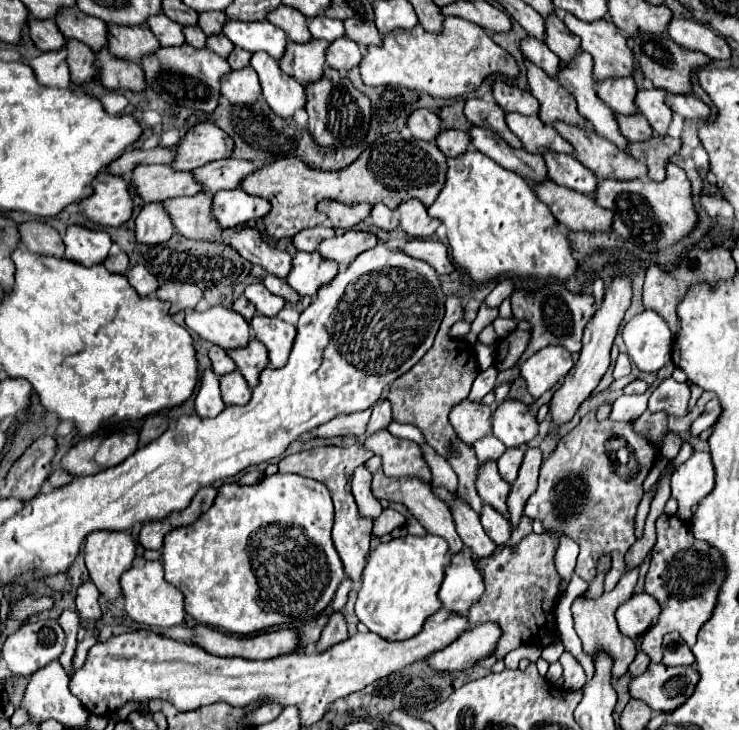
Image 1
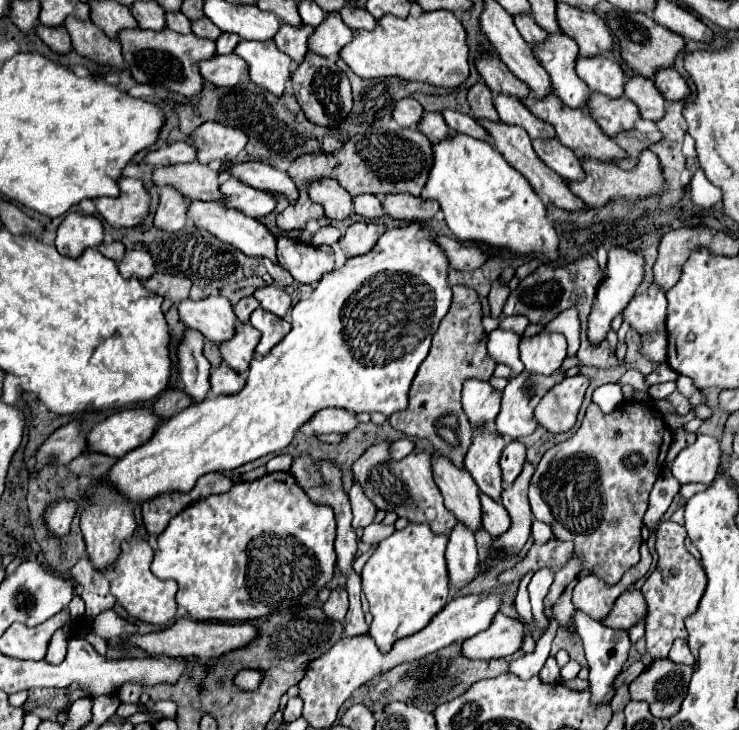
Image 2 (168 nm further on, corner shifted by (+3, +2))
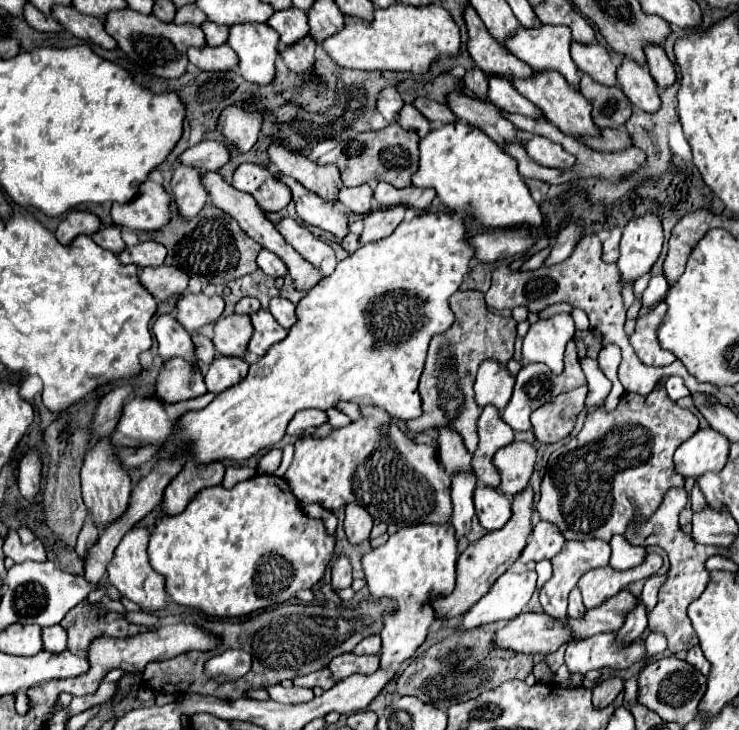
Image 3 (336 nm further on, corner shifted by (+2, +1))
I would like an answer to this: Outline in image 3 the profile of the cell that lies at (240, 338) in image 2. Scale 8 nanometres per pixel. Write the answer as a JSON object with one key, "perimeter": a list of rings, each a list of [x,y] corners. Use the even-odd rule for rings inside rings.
{"perimeter":[[[230,315],[222,317],[214,325],[214,347],[222,357],[244,357],[246,347],[252,339],[250,317]]]}

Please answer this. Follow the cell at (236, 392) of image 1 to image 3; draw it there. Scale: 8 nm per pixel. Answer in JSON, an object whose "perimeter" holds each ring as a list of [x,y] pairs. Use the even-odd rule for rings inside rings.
{"perimeter":[[[216,357],[210,369],[204,375],[206,387],[210,393],[222,393],[222,389],[228,389],[232,385],[238,385],[242,379],[246,379],[248,363],[238,357]]]}

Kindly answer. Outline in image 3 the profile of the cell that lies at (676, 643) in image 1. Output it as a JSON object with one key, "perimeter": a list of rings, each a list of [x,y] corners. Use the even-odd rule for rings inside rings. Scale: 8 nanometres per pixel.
{"perimeter":[[[696,645],[696,647],[692,647],[690,651],[688,651],[688,655],[686,655],[686,661],[690,663],[690,665],[694,665],[700,673],[708,673],[708,669],[710,669],[710,663],[706,661],[706,657],[702,655],[702,651],[700,651],[700,647]]]}

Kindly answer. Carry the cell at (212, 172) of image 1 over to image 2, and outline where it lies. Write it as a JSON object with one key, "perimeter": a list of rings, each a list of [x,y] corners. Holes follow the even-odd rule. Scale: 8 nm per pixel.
{"perimeter":[[[243,162],[243,164],[231,166],[227,170],[227,174],[239,178],[241,182],[245,182],[253,188],[267,190],[273,194],[283,194],[291,204],[295,204],[299,198],[297,184],[289,178],[289,174],[269,166],[265,162]]]}

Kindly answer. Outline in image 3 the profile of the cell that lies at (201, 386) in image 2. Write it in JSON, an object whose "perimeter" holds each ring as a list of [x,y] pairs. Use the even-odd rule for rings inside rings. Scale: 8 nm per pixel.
{"perimeter":[[[160,315],[156,319],[152,331],[158,339],[158,353],[164,361],[180,357],[184,361],[190,361],[192,367],[196,371],[200,371],[190,333],[172,315]]]}

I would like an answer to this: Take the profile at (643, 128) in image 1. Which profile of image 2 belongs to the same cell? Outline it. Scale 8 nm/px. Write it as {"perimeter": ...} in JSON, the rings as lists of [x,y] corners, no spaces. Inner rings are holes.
{"perimeter":[[[591,92],[589,100],[587,100],[587,108],[589,108],[589,114],[593,116],[593,120],[611,138],[623,130],[631,130],[635,126],[635,120],[639,118],[639,110],[625,96],[609,98],[605,94]]]}

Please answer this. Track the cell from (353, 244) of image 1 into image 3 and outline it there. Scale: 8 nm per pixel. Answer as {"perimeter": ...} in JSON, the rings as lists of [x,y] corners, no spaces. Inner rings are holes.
{"perimeter":[[[398,205],[392,209],[378,209],[378,211],[368,213],[364,217],[364,229],[360,233],[360,245],[388,237],[400,225],[404,211],[406,211],[406,207]]]}

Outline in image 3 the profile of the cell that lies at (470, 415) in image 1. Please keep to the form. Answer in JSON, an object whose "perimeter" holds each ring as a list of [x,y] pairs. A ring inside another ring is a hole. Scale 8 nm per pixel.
{"perimeter":[[[484,361],[476,375],[474,399],[480,409],[484,409],[486,405],[494,405],[498,411],[502,411],[510,401],[512,387],[514,377],[508,375],[506,365],[498,365],[496,361]]]}

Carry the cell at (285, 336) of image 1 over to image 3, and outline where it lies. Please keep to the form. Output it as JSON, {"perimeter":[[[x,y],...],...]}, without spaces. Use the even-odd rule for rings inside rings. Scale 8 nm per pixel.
{"perimeter":[[[260,309],[250,319],[254,325],[254,335],[250,339],[248,351],[256,353],[258,357],[262,357],[274,343],[282,341],[288,335],[288,331],[282,325],[278,325],[276,319],[266,309]]]}

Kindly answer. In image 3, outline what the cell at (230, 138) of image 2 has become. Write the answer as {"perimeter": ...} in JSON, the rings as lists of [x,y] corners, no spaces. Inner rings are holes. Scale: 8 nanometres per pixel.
{"perimeter":[[[226,107],[218,119],[218,129],[222,131],[224,139],[240,153],[248,153],[252,145],[258,141],[260,125],[260,113],[246,113],[238,107]]]}

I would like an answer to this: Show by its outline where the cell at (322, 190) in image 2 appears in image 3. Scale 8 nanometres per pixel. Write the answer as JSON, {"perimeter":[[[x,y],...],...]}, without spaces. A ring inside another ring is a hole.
{"perimeter":[[[272,143],[268,147],[268,155],[282,175],[294,177],[298,183],[314,191],[324,201],[338,201],[338,193],[342,185],[340,185],[340,171],[334,165],[320,167],[298,153],[290,153],[288,149],[282,149],[280,143]]]}

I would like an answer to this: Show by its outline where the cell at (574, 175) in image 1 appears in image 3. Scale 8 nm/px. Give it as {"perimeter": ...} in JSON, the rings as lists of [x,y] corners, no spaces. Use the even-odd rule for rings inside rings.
{"perimeter":[[[532,135],[530,141],[526,143],[528,155],[544,165],[544,167],[554,167],[554,169],[572,169],[576,163],[576,157],[566,153],[562,145],[542,137],[542,135]]]}

